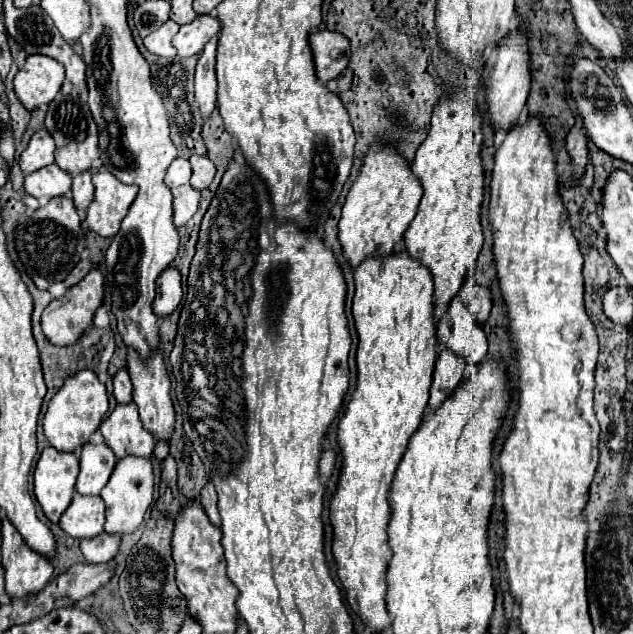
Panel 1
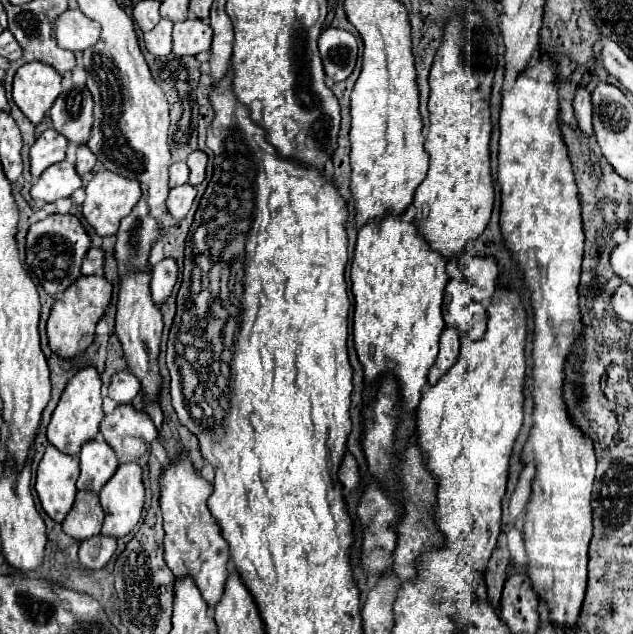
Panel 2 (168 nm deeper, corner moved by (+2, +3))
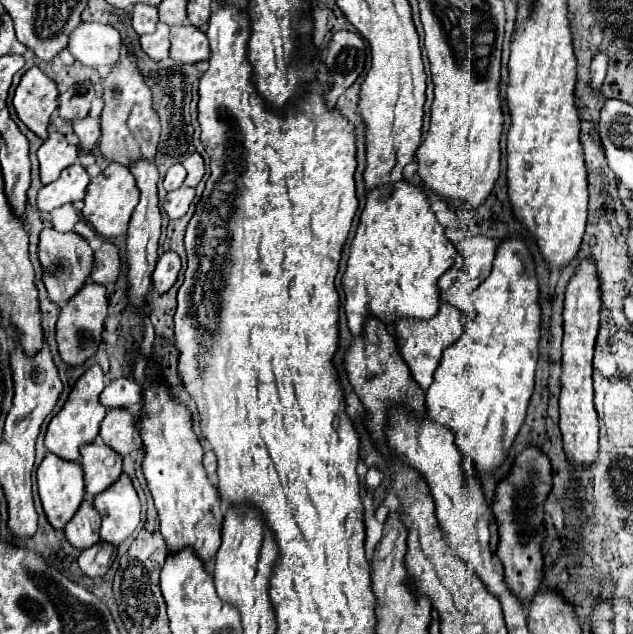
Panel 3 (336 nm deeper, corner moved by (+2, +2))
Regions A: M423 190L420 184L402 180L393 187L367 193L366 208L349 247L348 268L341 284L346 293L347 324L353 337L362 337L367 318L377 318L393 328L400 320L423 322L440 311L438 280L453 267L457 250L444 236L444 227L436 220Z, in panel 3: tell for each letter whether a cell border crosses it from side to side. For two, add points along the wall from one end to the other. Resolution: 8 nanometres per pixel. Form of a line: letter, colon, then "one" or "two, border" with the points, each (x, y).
A: one

